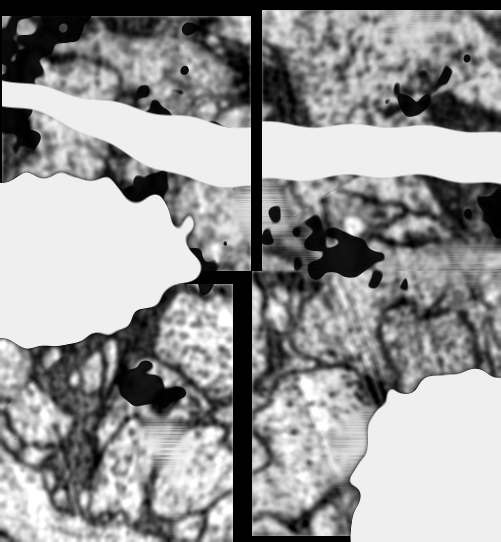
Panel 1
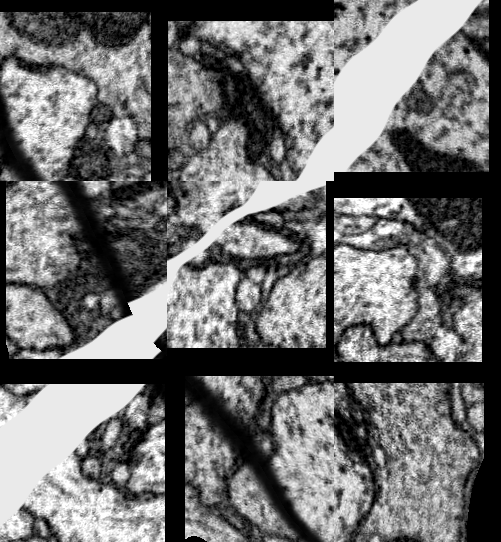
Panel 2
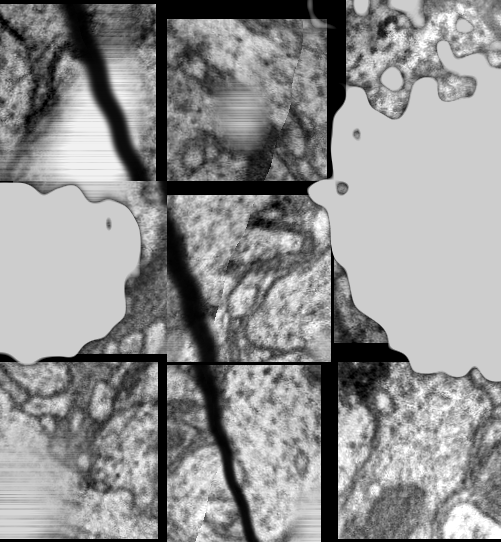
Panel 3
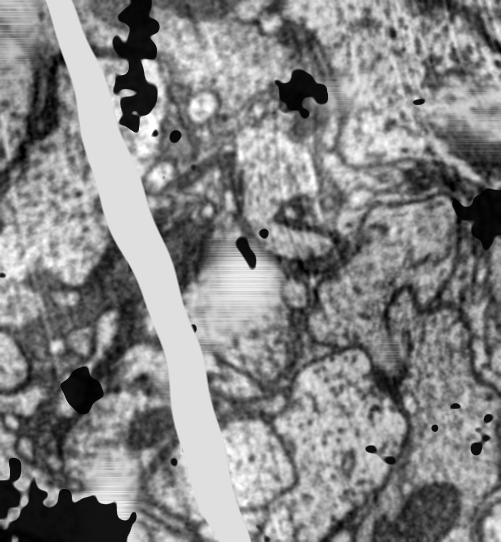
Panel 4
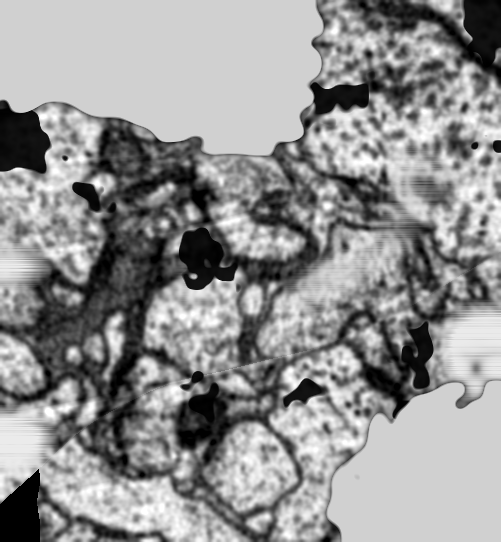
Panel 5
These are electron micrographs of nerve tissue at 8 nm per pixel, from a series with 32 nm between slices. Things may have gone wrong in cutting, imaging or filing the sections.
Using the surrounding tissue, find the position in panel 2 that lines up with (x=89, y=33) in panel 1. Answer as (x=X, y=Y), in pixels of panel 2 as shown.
(x=69, y=43)

